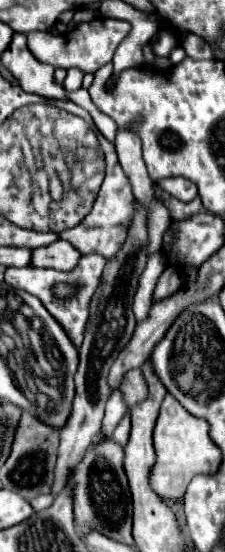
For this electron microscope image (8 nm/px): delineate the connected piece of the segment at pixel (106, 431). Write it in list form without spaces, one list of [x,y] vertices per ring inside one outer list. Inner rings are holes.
[[[114,390],[108,404],[106,404],[106,416],[102,420],[102,430],[100,430],[100,438],[110,438],[112,430],[118,426],[118,422],[126,416],[128,406],[124,402],[124,396],[120,390]]]

